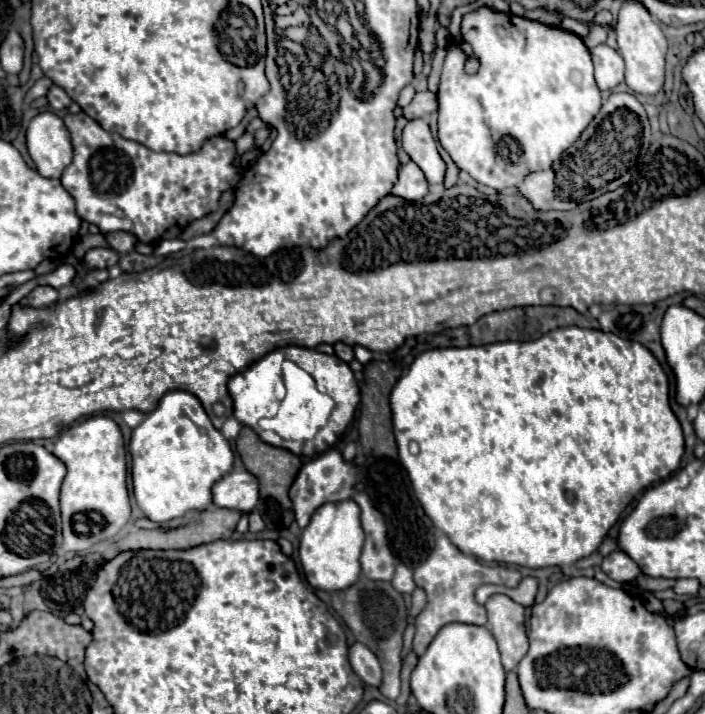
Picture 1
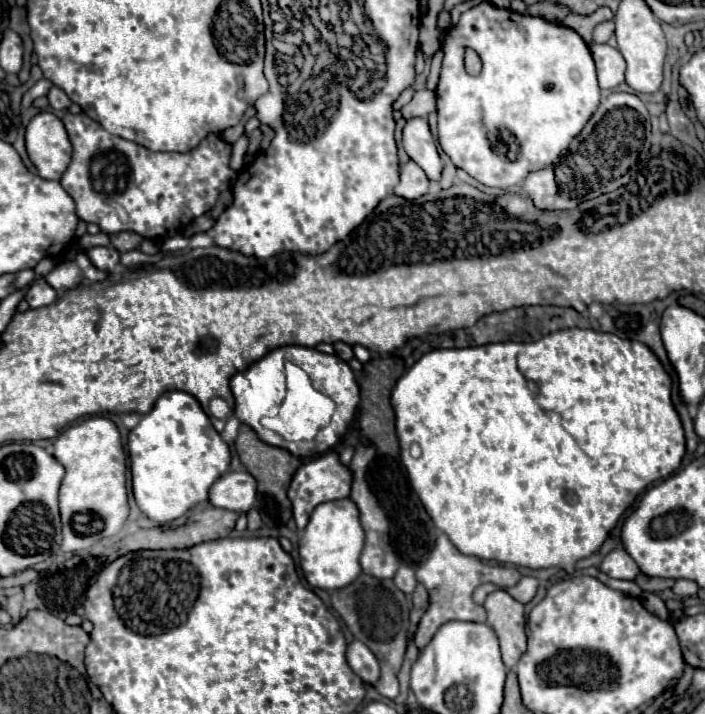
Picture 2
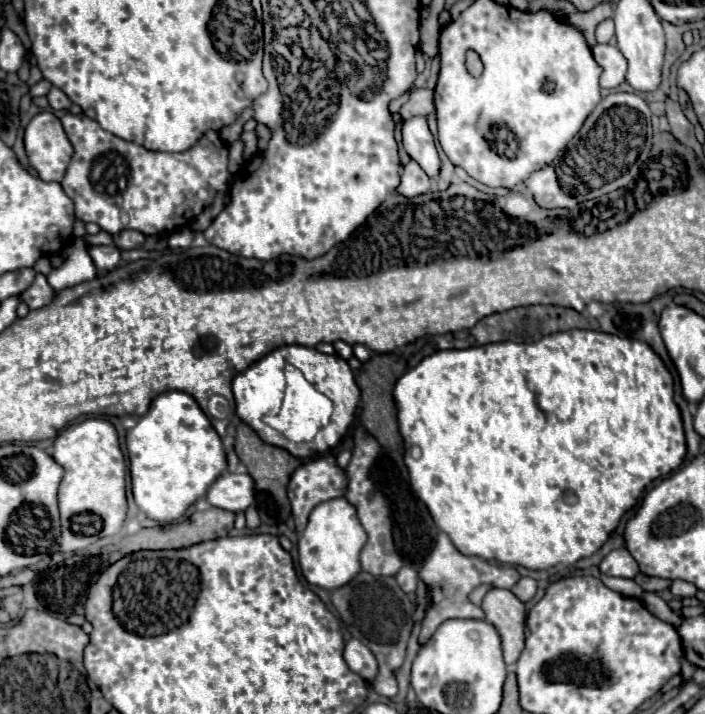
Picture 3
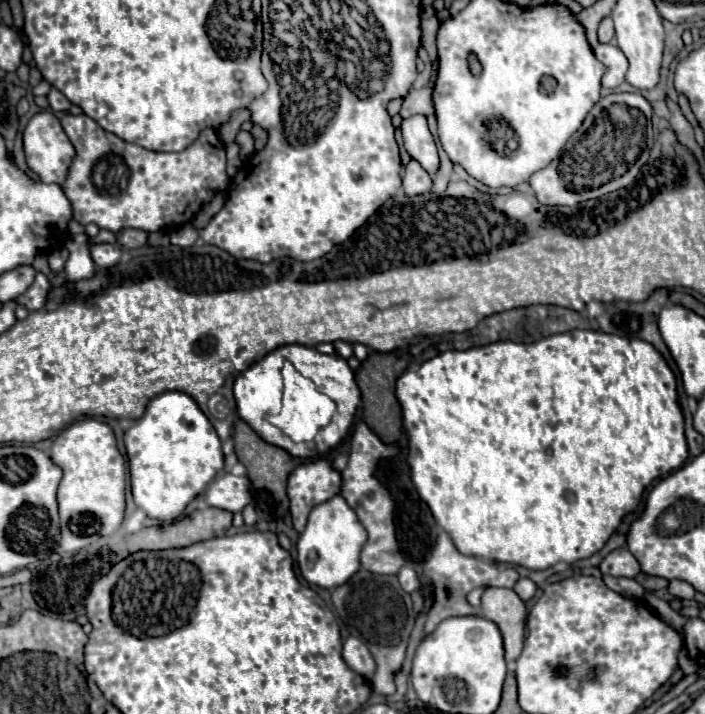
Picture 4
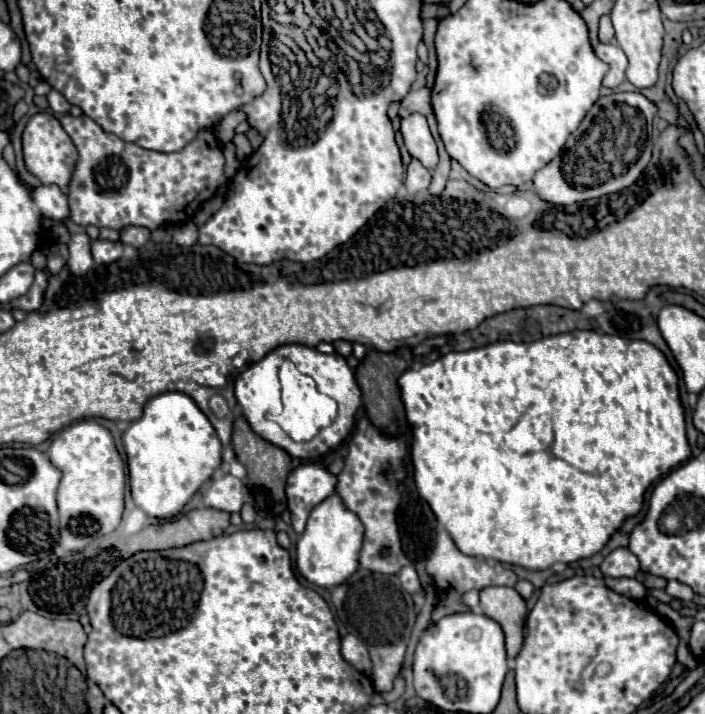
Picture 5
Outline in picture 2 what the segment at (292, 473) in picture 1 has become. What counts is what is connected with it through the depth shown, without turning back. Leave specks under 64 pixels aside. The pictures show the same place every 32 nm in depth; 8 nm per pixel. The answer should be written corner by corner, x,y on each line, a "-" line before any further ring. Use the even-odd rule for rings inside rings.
242,424
240,426
240,432
238,432
238,438
236,438
236,452
242,460
242,464
246,466
246,470
256,478
258,482
258,510
264,518
264,522
268,526
280,526
280,524
286,524
290,518
292,518
292,504
288,500
288,484
296,472
296,468
300,466
300,458
292,456
288,450
284,448
276,448
276,446
270,446
266,442
262,442
256,432

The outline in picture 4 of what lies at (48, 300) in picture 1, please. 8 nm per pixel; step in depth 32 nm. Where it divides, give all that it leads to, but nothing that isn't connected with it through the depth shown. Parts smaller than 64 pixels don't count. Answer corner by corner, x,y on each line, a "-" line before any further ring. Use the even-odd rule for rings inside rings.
38,272
34,284
28,288
28,292
24,292
24,296
18,296
16,302
26,306
28,310
40,310
48,300
48,292
50,292
50,282
42,272

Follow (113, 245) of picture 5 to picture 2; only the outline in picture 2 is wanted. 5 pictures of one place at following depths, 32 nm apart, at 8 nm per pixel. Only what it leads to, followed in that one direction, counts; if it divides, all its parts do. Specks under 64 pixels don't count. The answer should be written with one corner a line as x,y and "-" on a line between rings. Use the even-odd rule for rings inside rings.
96,246
96,248
90,248
88,252
86,252
86,256
88,256
88,260
90,260
90,264
94,266
94,268
98,268
98,270
112,270
114,266
118,266
118,262
120,262
120,254
116,252
116,248
112,248
112,246
108,246
108,248
102,248
102,246

